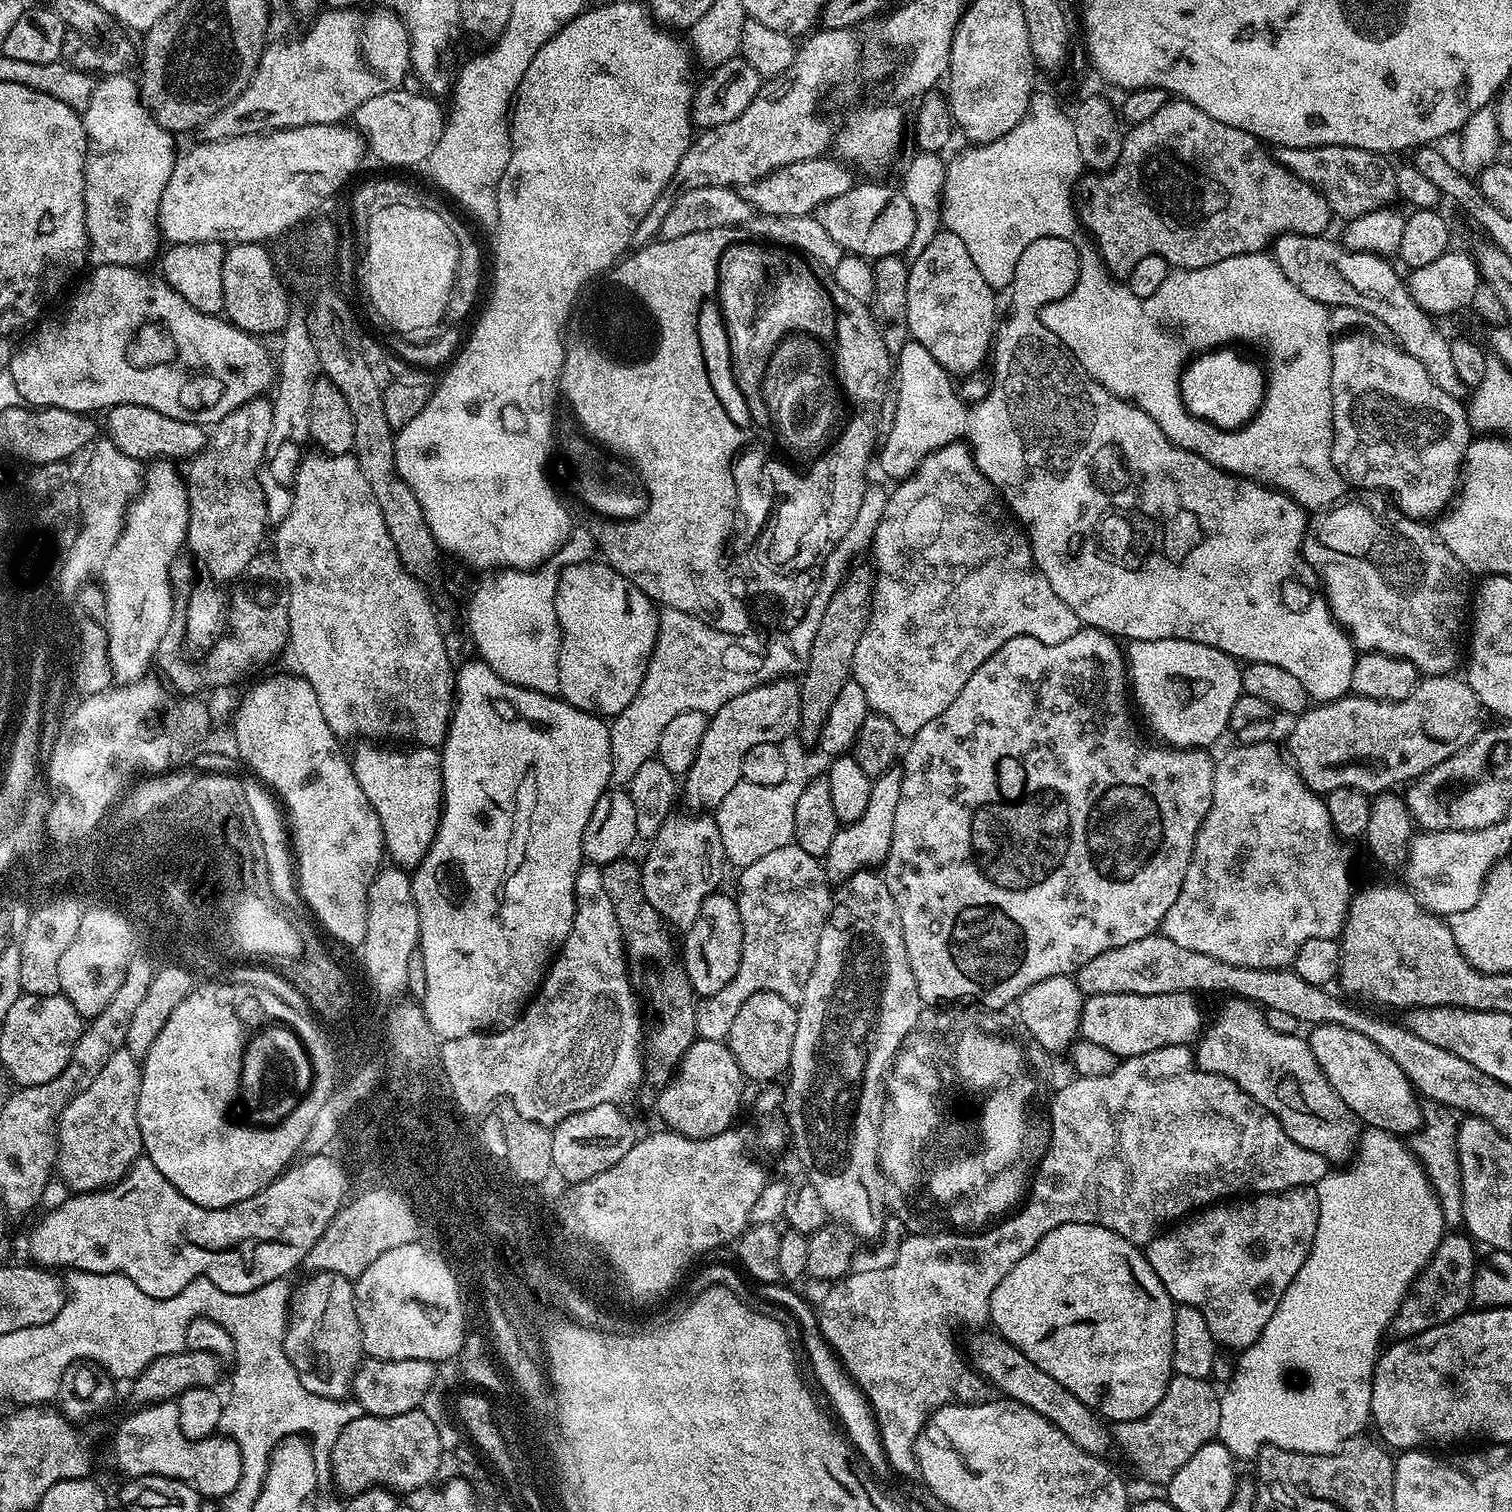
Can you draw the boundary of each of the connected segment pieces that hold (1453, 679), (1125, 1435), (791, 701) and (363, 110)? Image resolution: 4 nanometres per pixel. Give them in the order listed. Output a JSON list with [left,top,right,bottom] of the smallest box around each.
[[1287,674,1485,794],[1114,1375,1220,1486],[682,679,800,810],[352,92,446,166]]

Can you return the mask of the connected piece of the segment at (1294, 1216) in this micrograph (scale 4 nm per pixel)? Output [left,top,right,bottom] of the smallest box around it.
[1146,1186,1322,1350]

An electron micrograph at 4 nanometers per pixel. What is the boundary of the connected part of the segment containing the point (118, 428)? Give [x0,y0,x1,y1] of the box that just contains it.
[106,404,206,462]

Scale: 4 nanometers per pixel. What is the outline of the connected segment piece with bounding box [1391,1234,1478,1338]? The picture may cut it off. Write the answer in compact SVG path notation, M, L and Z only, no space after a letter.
M1467 1234L1445 1235L1436 1255L1412 1284L1408 1297L1402 1302L1398 1314L1392 1320L1391 1331L1397 1332L1397 1337L1416 1336L1434 1326L1442 1326L1446 1322L1456 1320L1464 1312L1469 1311L1473 1303L1472 1287L1478 1269L1475 1247L1477 1248L1477 1245Z

